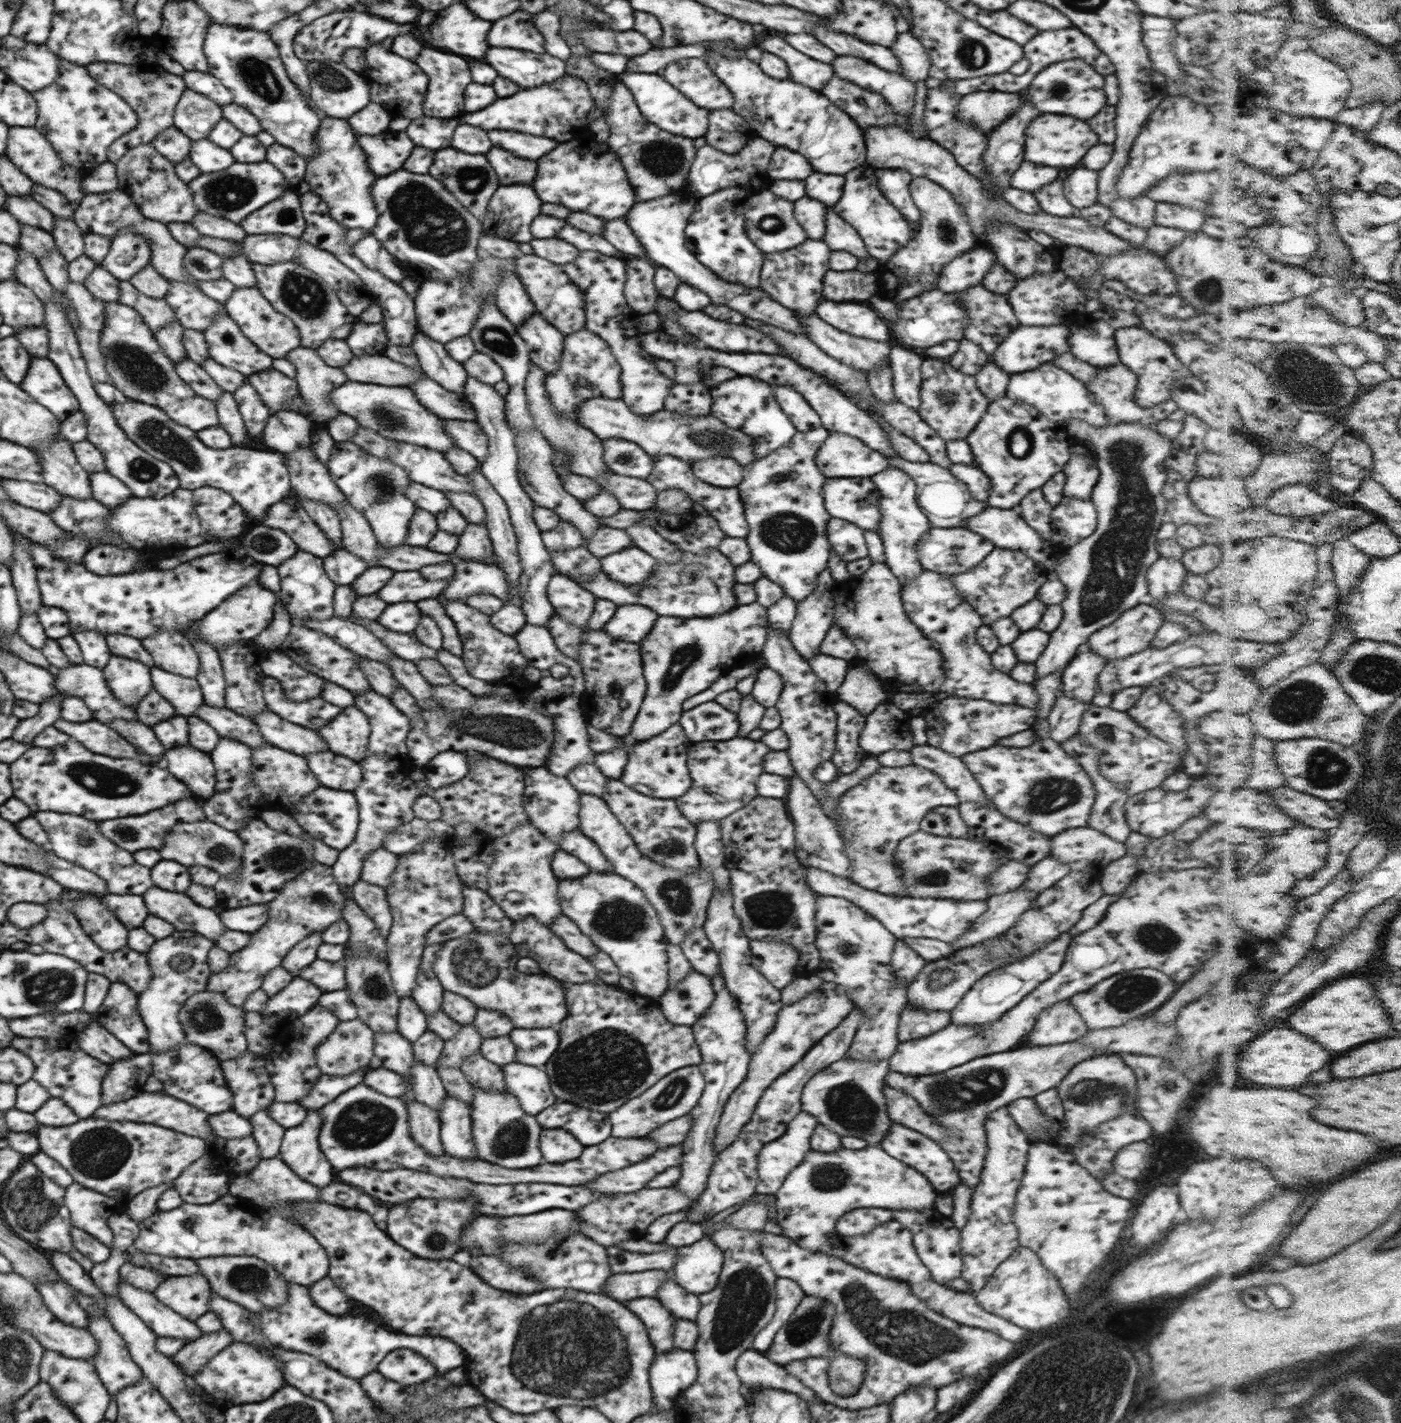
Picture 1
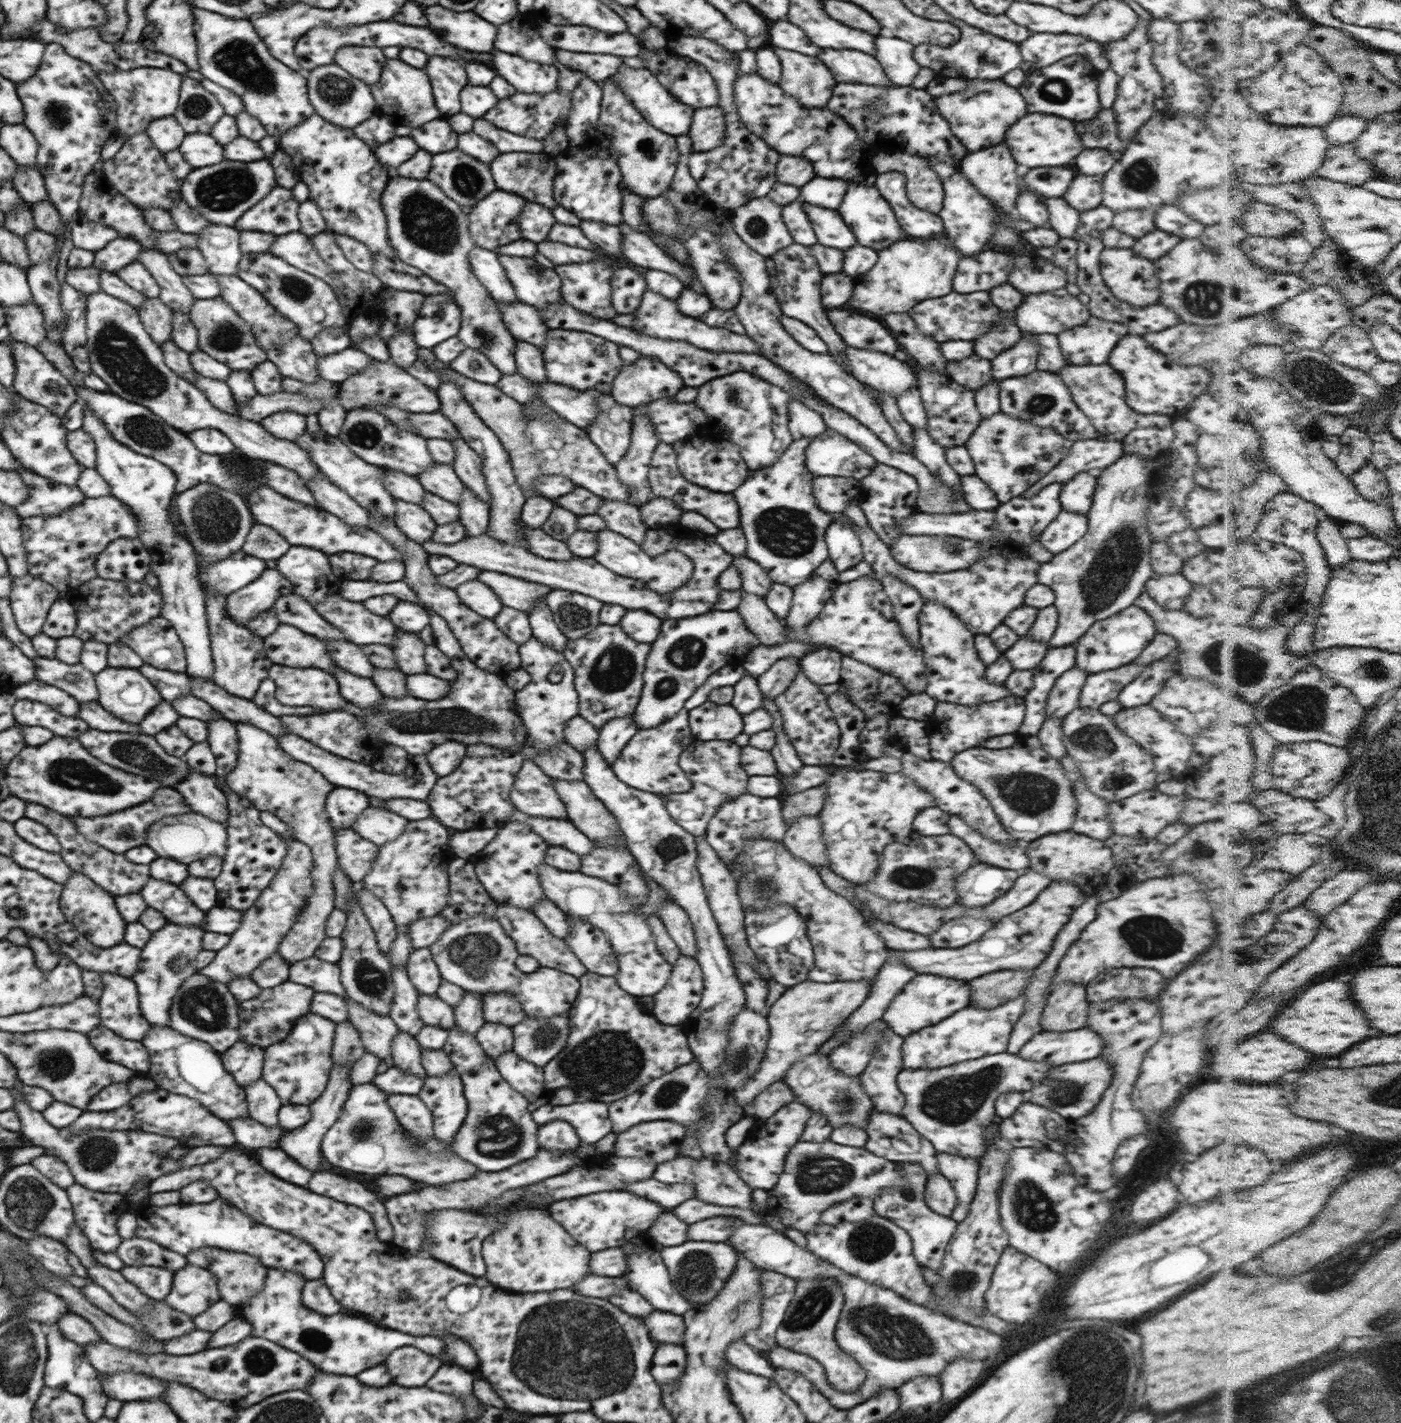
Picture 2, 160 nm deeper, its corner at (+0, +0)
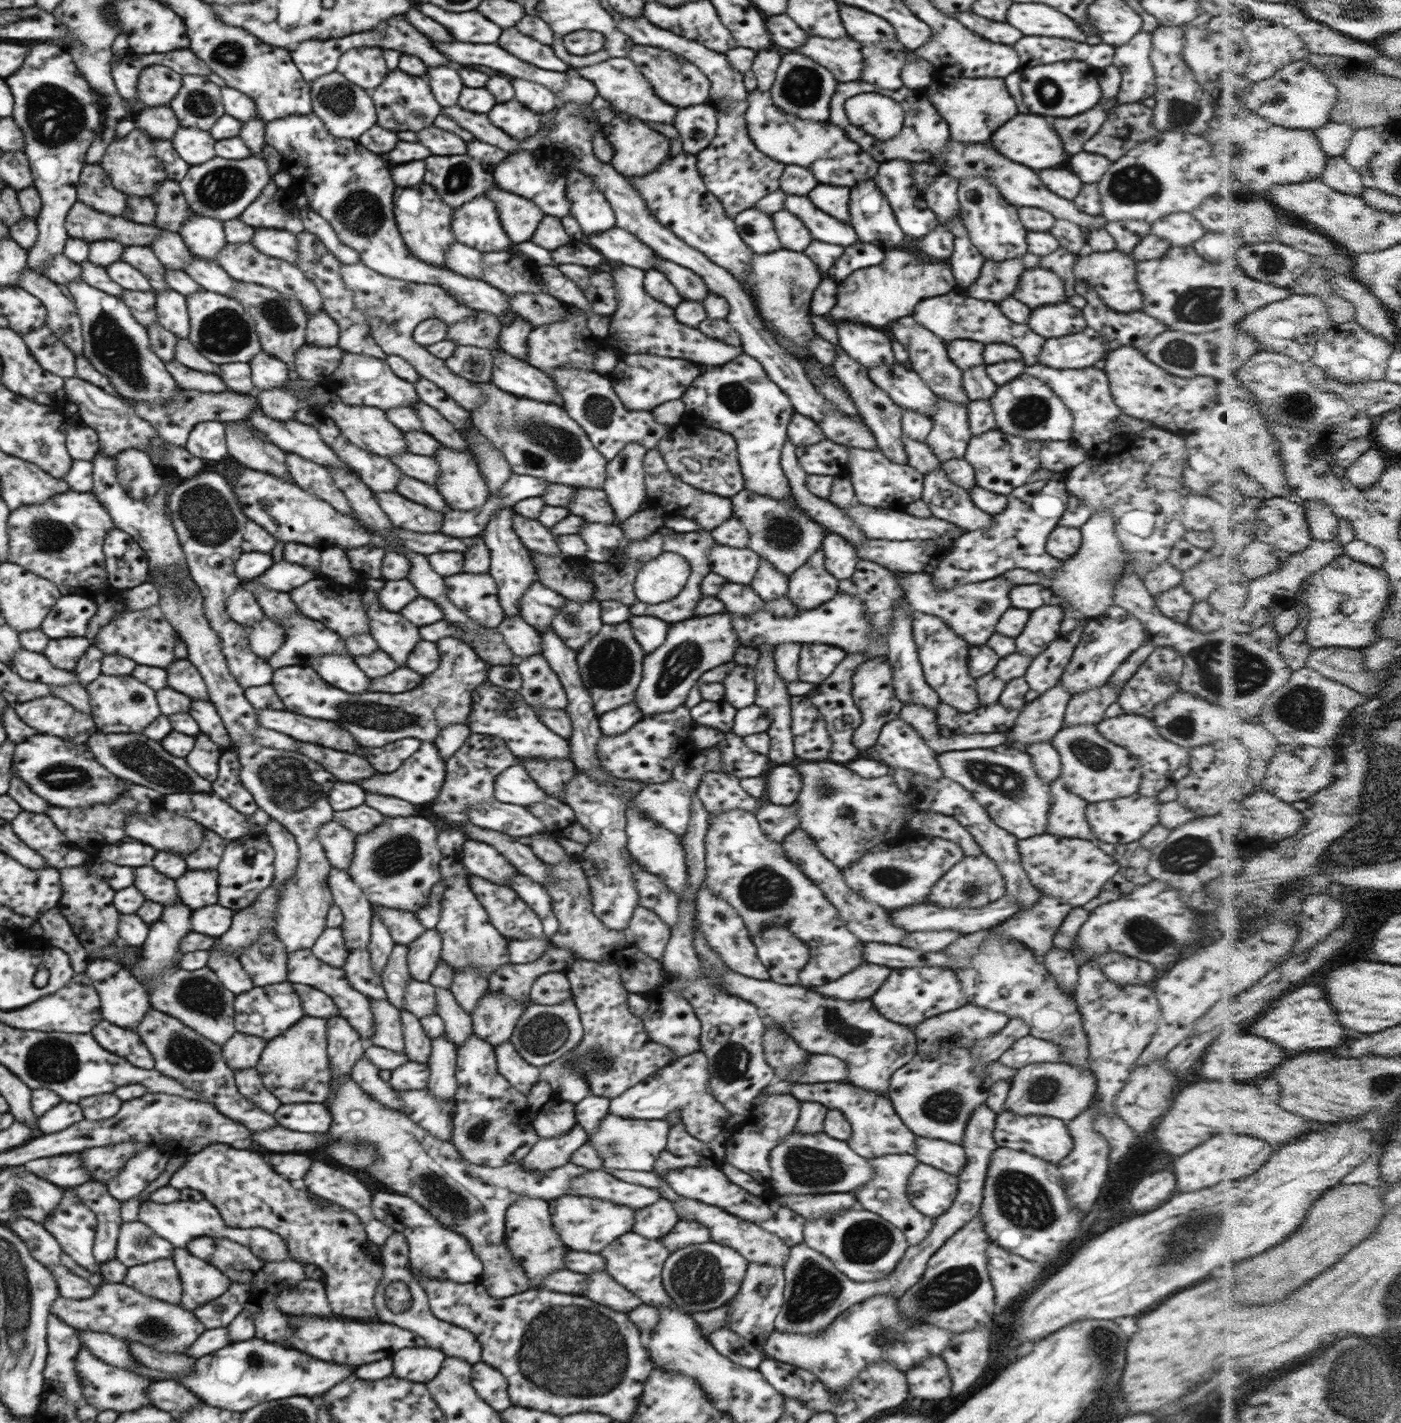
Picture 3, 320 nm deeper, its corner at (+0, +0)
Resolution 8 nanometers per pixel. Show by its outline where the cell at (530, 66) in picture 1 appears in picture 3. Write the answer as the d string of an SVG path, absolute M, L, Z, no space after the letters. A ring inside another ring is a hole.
M512 78L512 84L516 92L515 99L526 104L526 108L532 112L546 116L557 106L556 95L543 84L520 78Z

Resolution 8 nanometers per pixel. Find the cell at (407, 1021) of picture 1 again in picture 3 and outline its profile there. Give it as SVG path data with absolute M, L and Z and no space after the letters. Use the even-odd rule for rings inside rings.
M397 944L392 949L386 966L381 972L381 983L385 988L387 999L402 1012L405 1009L403 996L406 985L411 981L407 961L408 947Z

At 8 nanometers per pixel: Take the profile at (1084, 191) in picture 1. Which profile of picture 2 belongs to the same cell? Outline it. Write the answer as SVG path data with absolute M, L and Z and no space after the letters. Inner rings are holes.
M1074 176L1070 189L1062 196L1064 201L1076 211L1082 213L1085 211L1093 210L1101 206L1103 202L1102 196L1102 180L1104 176Z

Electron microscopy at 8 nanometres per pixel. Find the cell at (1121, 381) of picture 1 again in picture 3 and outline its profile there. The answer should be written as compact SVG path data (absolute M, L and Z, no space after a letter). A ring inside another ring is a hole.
M1043 364L1026 366L1023 374L1043 380L1065 402L1074 417L1073 438L1089 453L1114 445L1114 440L1126 434L1143 435L1146 429L1156 428L1148 421L1131 418L1115 405L1107 374L1097 368L1058 370Z

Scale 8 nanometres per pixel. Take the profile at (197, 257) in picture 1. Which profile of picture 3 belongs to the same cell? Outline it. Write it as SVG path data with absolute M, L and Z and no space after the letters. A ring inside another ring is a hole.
M162 229L149 246L166 270L184 270L193 254L177 232Z

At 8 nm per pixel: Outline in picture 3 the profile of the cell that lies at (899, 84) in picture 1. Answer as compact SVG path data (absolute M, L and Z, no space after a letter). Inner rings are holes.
M808 35L808 40L805 40L795 52L802 53L825 66L834 78L842 83L858 81L863 73L865 60L862 62L861 48L858 41L854 42L849 35L838 40Z

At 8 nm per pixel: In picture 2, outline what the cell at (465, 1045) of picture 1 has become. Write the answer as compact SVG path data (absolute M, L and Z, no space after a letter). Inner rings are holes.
M466 991L460 1002L453 1008L455 1026L469 1035L474 1035L485 1023L481 995Z

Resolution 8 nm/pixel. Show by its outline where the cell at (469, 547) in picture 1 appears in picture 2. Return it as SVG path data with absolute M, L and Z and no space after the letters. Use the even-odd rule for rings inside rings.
M464 485L459 500L459 521L466 527L467 536L475 537L487 531L489 504Z

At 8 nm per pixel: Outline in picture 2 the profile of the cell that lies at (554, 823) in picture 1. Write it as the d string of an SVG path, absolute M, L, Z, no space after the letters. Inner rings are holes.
M524 760L520 772L514 775L509 799L516 809L524 811L528 816L567 820L566 805L559 799L551 780L533 760Z

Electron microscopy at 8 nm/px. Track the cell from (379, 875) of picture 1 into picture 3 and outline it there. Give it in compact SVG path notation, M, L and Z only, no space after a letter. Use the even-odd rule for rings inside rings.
M332 820L318 827L317 837L331 866L347 872L354 854L357 835Z

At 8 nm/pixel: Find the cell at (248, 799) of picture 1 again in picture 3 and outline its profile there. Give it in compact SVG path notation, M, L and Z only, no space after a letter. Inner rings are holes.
M194 699L192 705L190 705L189 713L199 724L201 732L207 734L212 742L220 745L221 751L224 752L230 748L229 733L214 705L206 702L206 700Z

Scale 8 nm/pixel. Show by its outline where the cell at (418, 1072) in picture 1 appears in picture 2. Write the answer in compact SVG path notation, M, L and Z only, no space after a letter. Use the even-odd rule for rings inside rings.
M398 1031L392 1039L390 1054L393 1058L392 1066L402 1069L408 1074L415 1074L425 1081L428 1076L421 1063L421 1046L411 1034Z

